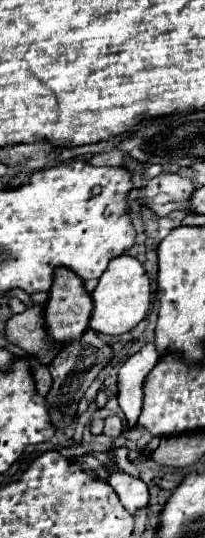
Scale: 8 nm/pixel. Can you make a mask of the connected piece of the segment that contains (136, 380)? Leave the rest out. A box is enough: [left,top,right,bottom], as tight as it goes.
[117,343,159,429]

